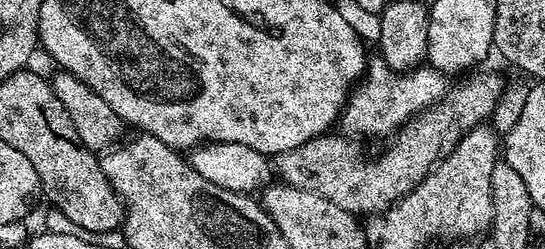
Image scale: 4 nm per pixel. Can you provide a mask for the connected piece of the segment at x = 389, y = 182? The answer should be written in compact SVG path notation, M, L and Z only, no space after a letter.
M480 72L465 76L465 81L457 89L456 86L451 88L440 102L407 121L391 138L392 146L382 150L373 161L367 161L356 146L359 144L347 136L315 137L302 143L302 147L294 147L294 151L286 151L275 158L274 169L279 180L295 189L330 199L334 207L342 207L342 211L353 215L387 213L407 193L414 191L414 187L418 187L418 183L422 183L440 162L445 161L471 129L485 124L495 113L506 81L496 73Z

